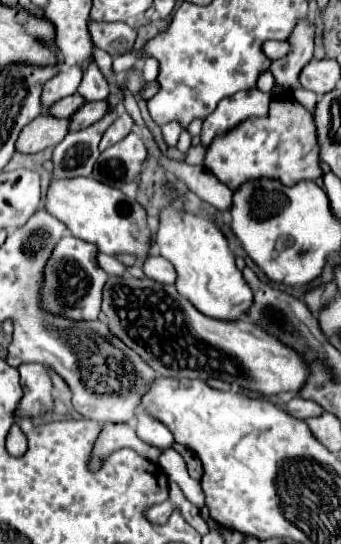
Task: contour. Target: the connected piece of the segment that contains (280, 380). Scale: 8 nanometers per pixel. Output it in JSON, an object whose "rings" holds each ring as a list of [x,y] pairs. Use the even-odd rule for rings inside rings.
{"rings":[[[129,274],[111,276],[103,288],[101,310],[107,316],[111,332],[121,338],[131,350],[135,350],[159,376],[197,378],[203,382],[207,378],[219,378],[243,390],[259,392],[263,396],[275,396],[283,392],[301,392],[311,374],[311,370],[307,370],[307,364],[303,362],[303,356],[295,354],[295,350],[291,350],[289,346],[283,346],[273,334],[259,330],[259,326],[255,326],[247,318],[241,318],[237,322],[221,322],[209,318],[195,310],[195,306],[191,306],[191,302],[183,298],[173,284],[159,284],[149,278],[135,280]]]}

